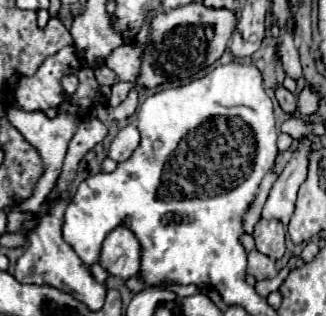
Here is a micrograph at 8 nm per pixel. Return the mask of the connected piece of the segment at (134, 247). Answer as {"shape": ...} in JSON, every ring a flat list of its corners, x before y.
{"shape":[[116,227,102,245,100,265,110,271,110,275,130,279,140,273,140,243,134,233,126,227]]}

